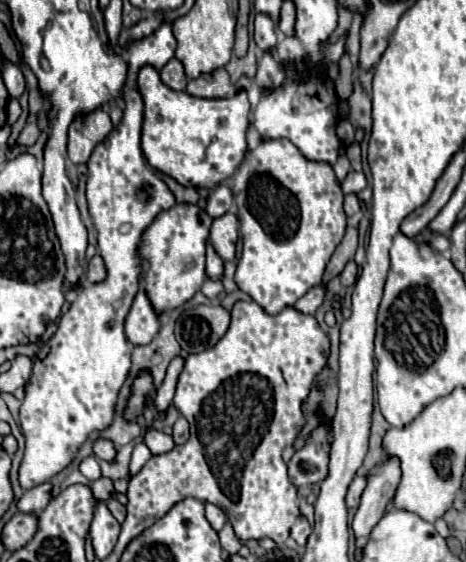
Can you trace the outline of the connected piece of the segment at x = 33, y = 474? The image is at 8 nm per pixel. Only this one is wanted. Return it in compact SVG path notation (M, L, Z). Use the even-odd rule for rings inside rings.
M163 22L151 36L133 42L129 48L129 78L123 88L125 98L125 114L119 124L91 154L87 168L87 202L89 212L93 216L95 228L97 228L97 244L99 252L105 260L107 268L107 280L101 284L87 284L73 300L71 308L63 314L57 332L51 336L51 340L37 352L33 358L33 374L25 386L25 398L19 408L19 424L25 436L25 456L19 468L19 482L25 490L39 486L53 476L57 476L63 468L67 468L81 444L93 434L101 432L111 426L115 418L115 404L121 386L125 384L129 370L131 370L131 350L125 340L123 322L131 308L131 302L139 290L139 274L141 274L141 262L137 258L137 246L141 240L141 232L153 222L153 218L171 208L175 204L175 198L171 190L165 186L163 180L159 180L151 168L145 164L141 154L141 124L143 124L143 100L137 92L137 72L141 66L153 66L161 70L175 54L175 36L171 32L171 24Z

